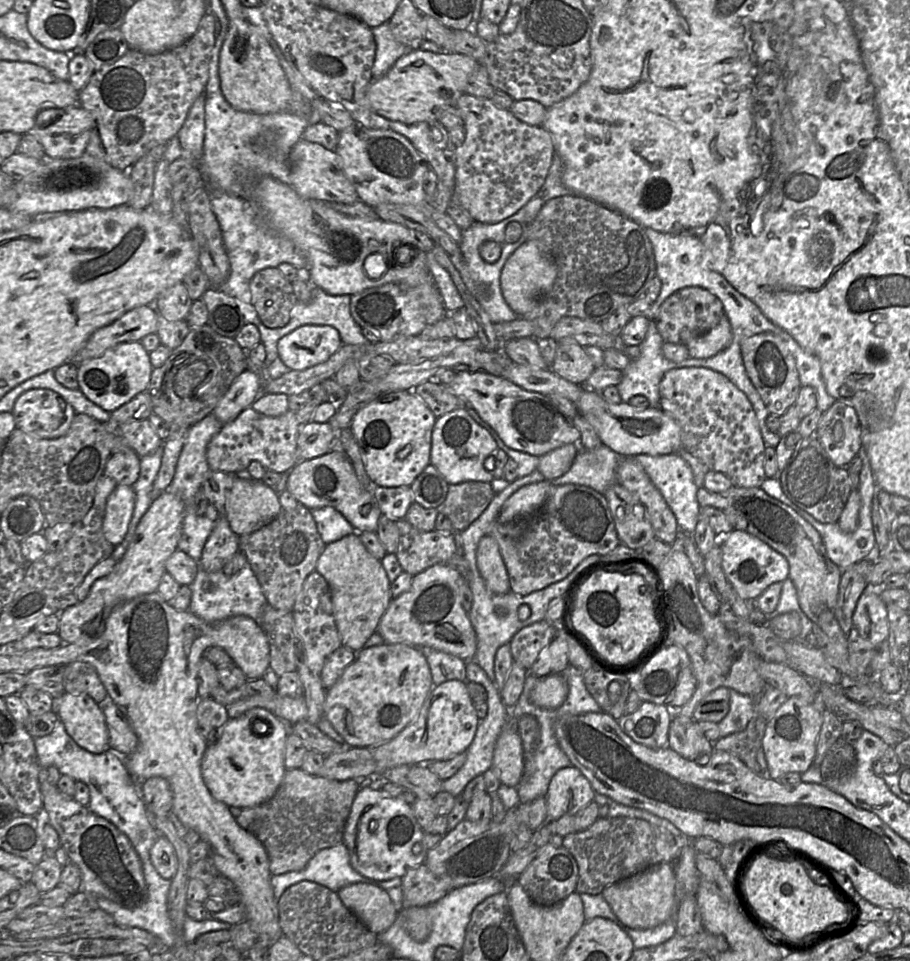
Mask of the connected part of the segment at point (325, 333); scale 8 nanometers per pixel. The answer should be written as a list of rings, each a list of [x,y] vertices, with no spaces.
[[[304,325],[282,337],[278,355],[290,369],[303,371],[322,364],[342,346],[340,334],[329,325]]]

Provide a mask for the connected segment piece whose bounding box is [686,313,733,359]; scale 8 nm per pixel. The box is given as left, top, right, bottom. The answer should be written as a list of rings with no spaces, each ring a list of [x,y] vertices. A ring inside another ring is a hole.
[[[724,313],[714,328],[687,343],[689,358],[710,358],[728,348],[732,340],[732,328],[728,317]]]

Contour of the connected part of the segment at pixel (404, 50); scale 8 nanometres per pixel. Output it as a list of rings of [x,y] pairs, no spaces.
[[[388,22],[371,29],[376,43],[372,76],[377,79],[383,76],[399,58],[409,53],[410,49],[394,38]]]

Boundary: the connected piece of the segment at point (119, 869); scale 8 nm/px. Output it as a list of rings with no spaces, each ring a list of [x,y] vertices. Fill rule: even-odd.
[[[41,768],[39,785],[43,798],[42,818],[57,831],[61,845],[70,861],[75,863],[82,873],[82,889],[97,897],[104,897],[126,908],[141,906],[148,897],[142,862],[129,838],[109,820],[96,815],[88,806],[83,806],[74,798],[62,794],[56,786],[47,782],[47,769]]]

